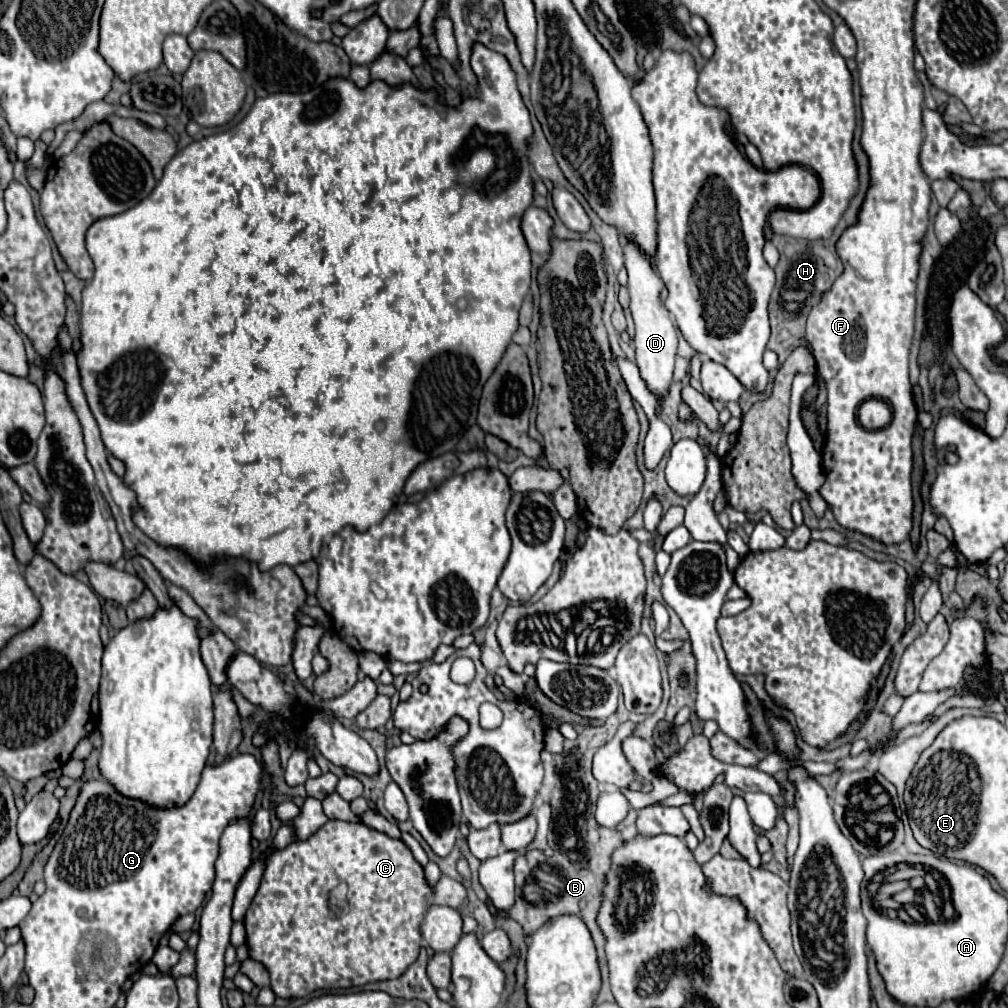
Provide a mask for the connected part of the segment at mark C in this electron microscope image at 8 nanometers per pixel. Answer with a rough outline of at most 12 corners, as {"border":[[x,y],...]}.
{"border":[[327,821],[243,919],[277,997],[397,979],[433,887],[401,839]]}

